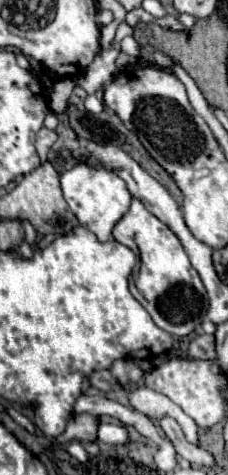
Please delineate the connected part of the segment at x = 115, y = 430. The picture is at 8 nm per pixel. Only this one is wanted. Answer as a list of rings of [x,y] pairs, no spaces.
[[[100,423],[98,427],[98,439],[102,443],[108,443],[108,445],[118,445],[118,443],[128,443],[128,431],[124,425],[106,425],[106,423]]]

